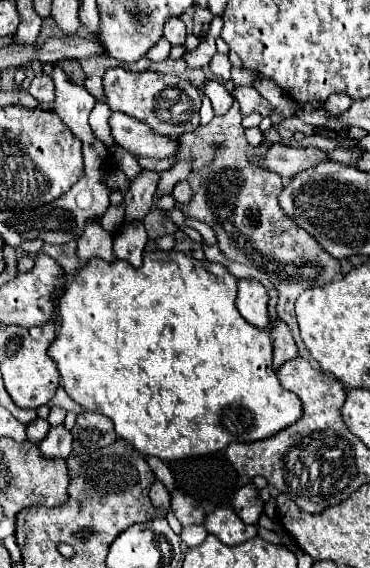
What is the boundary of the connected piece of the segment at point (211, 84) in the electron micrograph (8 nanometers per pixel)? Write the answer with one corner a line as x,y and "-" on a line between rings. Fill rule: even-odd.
207,80
199,90
211,100
215,116
225,114
231,108
231,104
233,104
233,96
225,90
221,80

